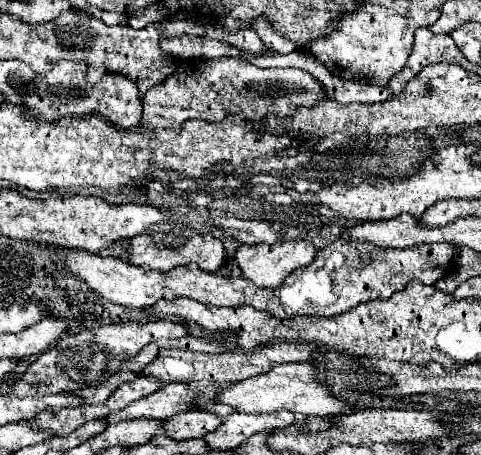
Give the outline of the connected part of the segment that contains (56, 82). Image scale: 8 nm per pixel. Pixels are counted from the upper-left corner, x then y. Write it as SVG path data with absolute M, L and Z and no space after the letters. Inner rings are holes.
M58 62L56 70L38 74L30 94L22 96L22 104L28 106L28 114L40 114L40 118L44 116L48 120L58 120L60 116L80 118L86 114L96 114L126 130L136 128L142 116L142 104L136 98L136 86L132 86L128 78L104 78L104 82L88 86L88 80L84 78L84 66L72 66L72 62Z

